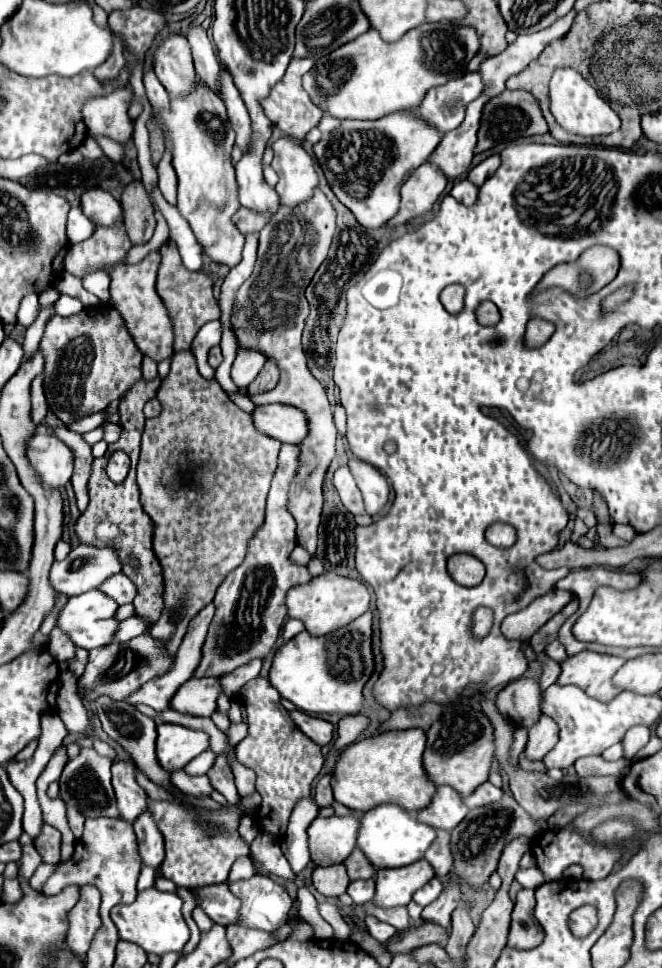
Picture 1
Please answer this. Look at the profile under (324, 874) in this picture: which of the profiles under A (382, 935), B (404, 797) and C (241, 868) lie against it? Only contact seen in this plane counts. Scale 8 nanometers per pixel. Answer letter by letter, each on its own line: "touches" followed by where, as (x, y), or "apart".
A: apart
B: apart
C: apart

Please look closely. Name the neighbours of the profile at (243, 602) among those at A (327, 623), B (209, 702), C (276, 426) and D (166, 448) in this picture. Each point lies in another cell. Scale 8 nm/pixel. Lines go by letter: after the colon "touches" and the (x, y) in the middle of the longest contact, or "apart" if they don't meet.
A: touches (289, 590)
B: touches (206, 677)
C: touches (289, 443)
D: touches (257, 530)

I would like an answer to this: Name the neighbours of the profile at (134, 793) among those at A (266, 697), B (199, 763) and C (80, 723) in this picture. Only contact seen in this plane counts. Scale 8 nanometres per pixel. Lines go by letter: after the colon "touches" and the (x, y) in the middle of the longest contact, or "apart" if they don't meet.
A: apart
B: apart
C: apart

